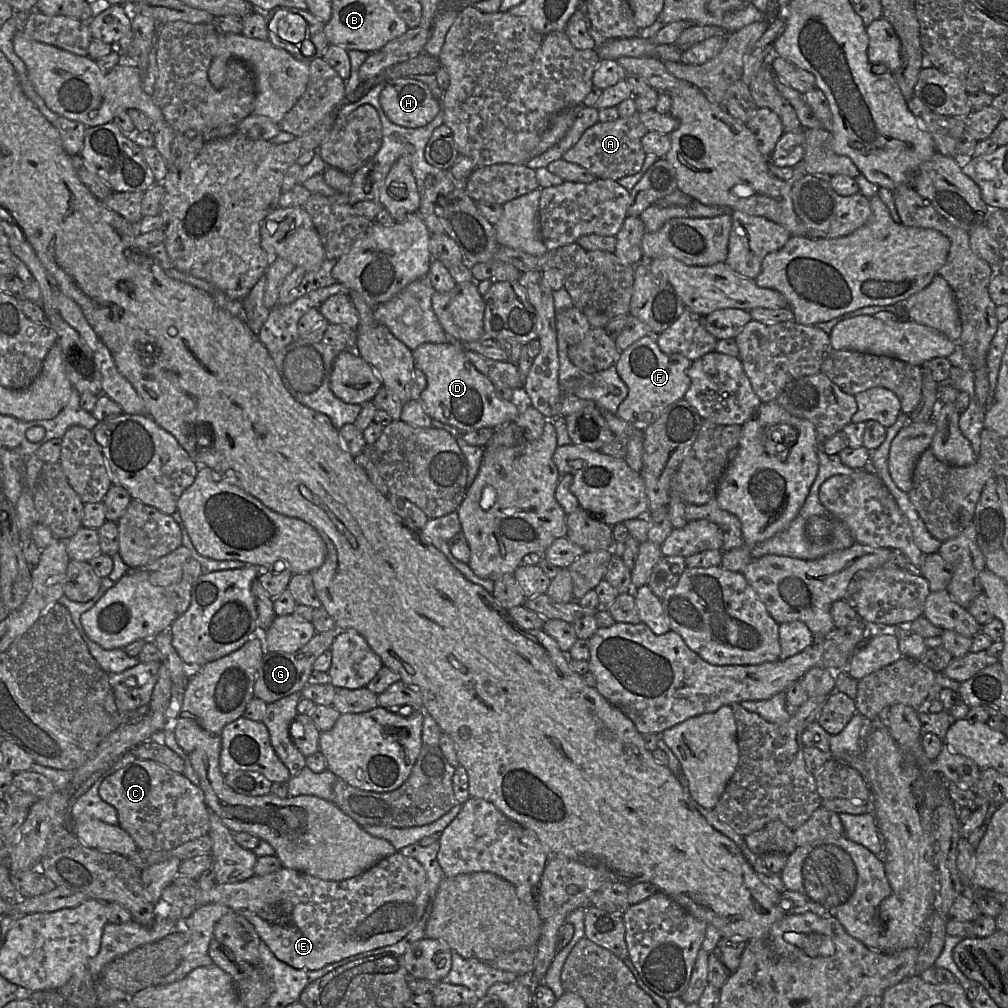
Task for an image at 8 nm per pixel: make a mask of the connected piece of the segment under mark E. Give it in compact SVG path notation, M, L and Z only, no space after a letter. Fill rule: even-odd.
M396 851L392 855L383 858L370 869L364 871L362 874L341 881L323 880L294 869L281 867L278 871L268 875L253 875L246 880L235 883L214 882L209 890L202 890L198 886L197 879L192 879L188 876L180 874L173 879L170 885L173 887L173 890L177 892L181 903L184 899L193 898L198 906L203 906L210 903L219 903L228 906L232 911L244 916L249 922L252 923L262 942L264 942L270 948L273 954L280 961L283 961L296 969L307 970L318 970L328 964L341 961L356 954L397 943L418 924L429 902L428 880L424 867L415 858L406 856L400 851Z

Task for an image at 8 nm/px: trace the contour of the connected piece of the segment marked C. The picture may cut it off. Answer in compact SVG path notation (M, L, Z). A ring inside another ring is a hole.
M136 759L116 771L102 782L99 796L116 809L119 826L131 836L140 850L171 850L209 833L210 810L200 787L182 773L174 772L153 760Z

